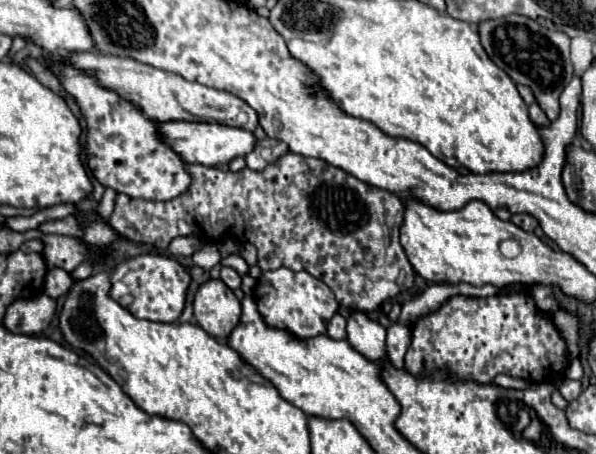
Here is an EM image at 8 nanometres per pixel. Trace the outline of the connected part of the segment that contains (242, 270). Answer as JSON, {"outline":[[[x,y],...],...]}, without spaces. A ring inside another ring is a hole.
{"outline":[[[229,255],[229,257],[225,257],[221,263],[227,265],[227,267],[233,267],[239,275],[247,275],[247,273],[249,273],[249,265],[245,263],[245,259],[243,259],[241,255]]]}

